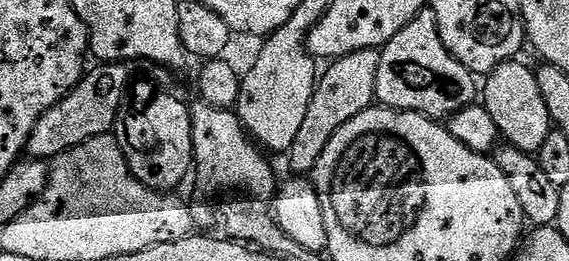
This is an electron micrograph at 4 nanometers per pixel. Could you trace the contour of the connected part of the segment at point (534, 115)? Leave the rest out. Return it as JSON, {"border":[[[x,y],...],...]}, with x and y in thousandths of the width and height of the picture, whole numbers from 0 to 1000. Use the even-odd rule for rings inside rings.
{"border":[[[916,230],[888,238],[884,249],[873,253],[866,264],[865,284],[851,303],[849,398],[856,414],[856,429],[863,429],[863,460],[870,460],[880,529],[893,556],[933,594],[942,594],[944,575],[954,567],[954,536],[961,536],[961,521],[968,510],[968,456],[961,429],[961,398],[954,398],[954,368],[947,368],[942,280],[935,264],[928,268]]]}

